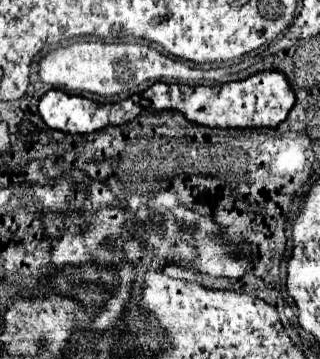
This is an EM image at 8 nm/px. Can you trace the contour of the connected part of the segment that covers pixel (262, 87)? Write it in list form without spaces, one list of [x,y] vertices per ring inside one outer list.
[[[266,70],[244,80],[218,86],[188,86],[156,82],[140,94],[140,104],[150,110],[180,110],[190,122],[218,128],[276,128],[296,102],[290,82],[280,70]]]

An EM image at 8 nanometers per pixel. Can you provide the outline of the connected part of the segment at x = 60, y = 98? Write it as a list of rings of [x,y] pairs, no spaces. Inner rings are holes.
[[[56,88],[48,90],[40,98],[38,112],[50,128],[70,134],[86,134],[108,124],[122,124],[122,120],[112,120],[116,116],[108,116],[106,104],[94,102],[84,96],[72,96]]]

